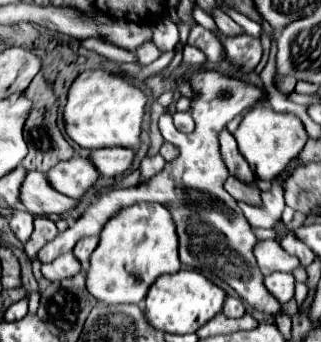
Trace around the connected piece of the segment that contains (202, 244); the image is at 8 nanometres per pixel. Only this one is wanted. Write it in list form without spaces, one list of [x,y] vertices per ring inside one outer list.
[[[188,71],[184,75],[184,81],[190,81],[197,95],[191,103],[191,114],[195,120],[195,129],[192,133],[184,135],[176,131],[172,123],[172,115],[160,117],[160,133],[166,141],[174,143],[180,149],[180,155],[166,163],[162,173],[158,173],[154,179],[150,179],[144,185],[130,187],[130,189],[114,189],[104,195],[98,195],[96,201],[84,211],[80,219],[76,219],[64,233],[56,235],[50,243],[46,243],[38,251],[40,263],[50,263],[62,253],[68,253],[74,249],[76,241],[98,235],[104,227],[104,223],[122,207],[134,205],[138,201],[158,201],[166,205],[174,217],[178,239],[180,239],[180,261],[186,267],[192,267],[204,275],[212,275],[218,279],[224,279],[248,305],[252,305],[256,311],[276,315],[282,305],[270,295],[262,283],[264,275],[258,271],[256,259],[254,259],[254,243],[258,243],[250,223],[246,223],[246,217],[242,215],[240,207],[236,205],[234,197],[224,189],[224,181],[228,177],[228,169],[220,157],[218,136],[225,128],[228,121],[232,121],[236,115],[240,115],[244,109],[252,107],[264,93],[256,85],[250,85],[246,81],[224,77],[218,71]]]

